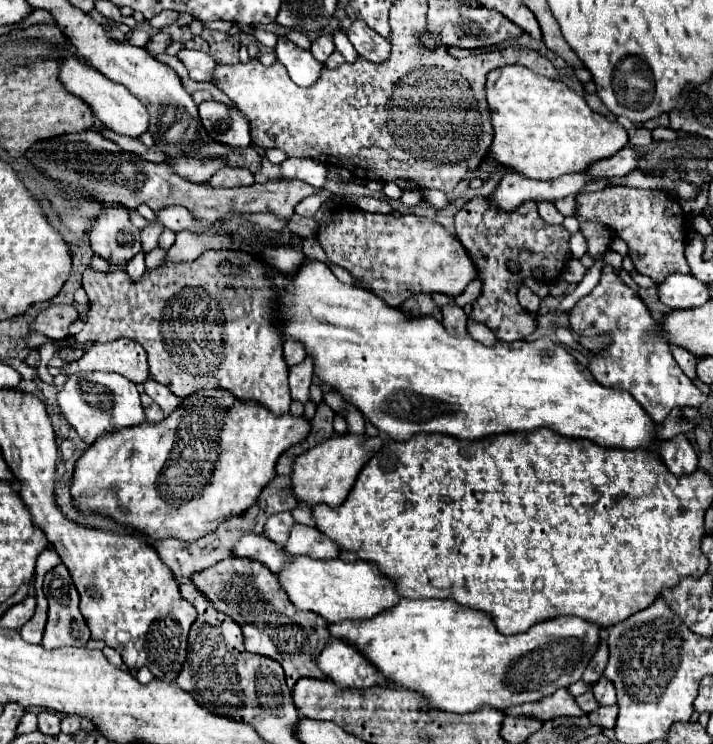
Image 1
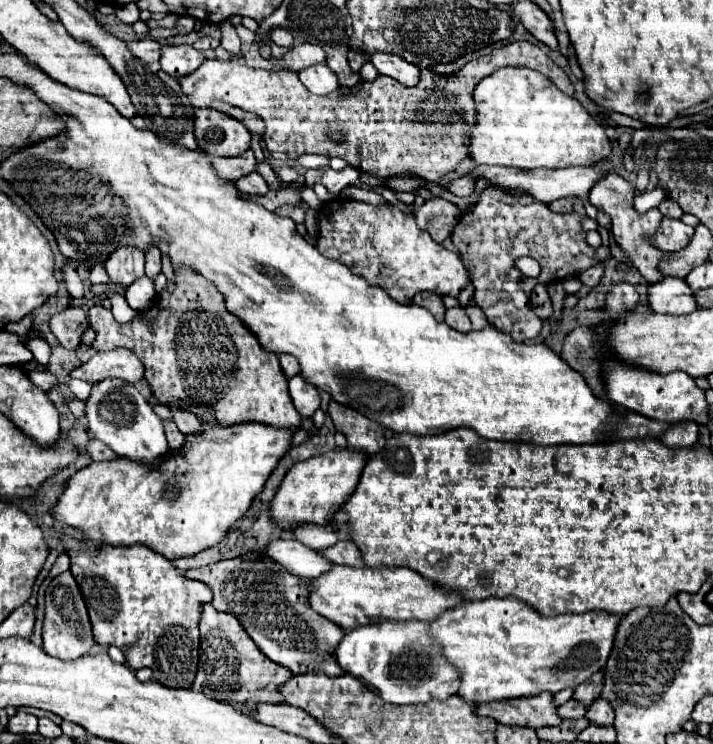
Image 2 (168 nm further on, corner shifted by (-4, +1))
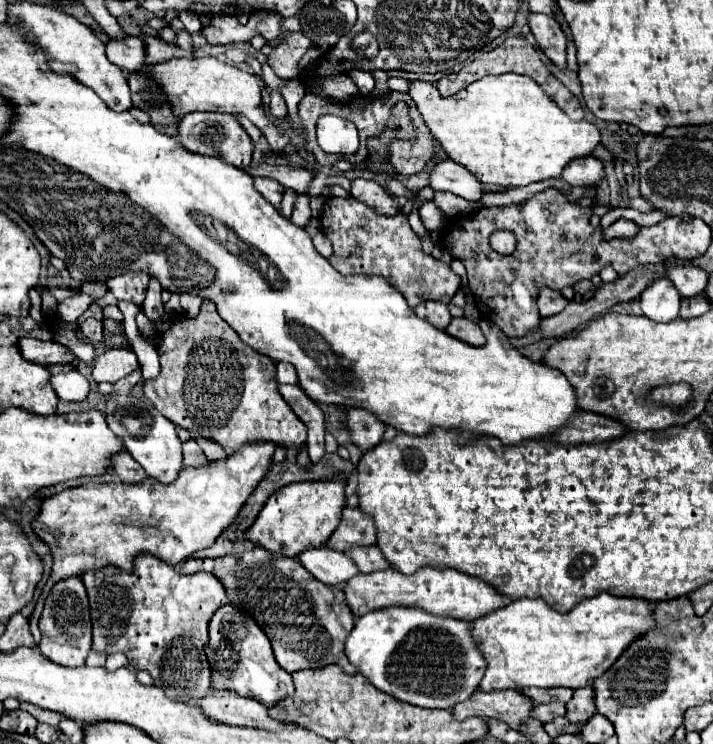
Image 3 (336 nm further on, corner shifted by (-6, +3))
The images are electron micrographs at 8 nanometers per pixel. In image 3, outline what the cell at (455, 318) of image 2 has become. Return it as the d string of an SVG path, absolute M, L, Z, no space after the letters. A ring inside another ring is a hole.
M452 318L450 326L446 328L446 332L456 338L456 340L462 340L470 346L484 346L486 344L486 338L480 330L480 326L476 322L470 322L466 318Z

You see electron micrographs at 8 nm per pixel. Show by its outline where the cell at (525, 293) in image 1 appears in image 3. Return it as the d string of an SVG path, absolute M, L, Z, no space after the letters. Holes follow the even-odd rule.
M544 288L540 292L540 296L538 296L538 310L540 310L540 316L542 318L562 312L566 304L568 304L568 300L560 292L550 290L550 288Z

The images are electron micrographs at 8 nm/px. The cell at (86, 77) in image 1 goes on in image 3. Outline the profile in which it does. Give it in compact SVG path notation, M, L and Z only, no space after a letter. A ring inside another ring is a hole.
M16 2L16 4L8 4L8 22L26 30L26 36L44 50L54 72L70 74L84 86L92 88L106 102L110 110L126 112L132 108L126 74L118 66L108 62L104 42L74 16L32 2Z

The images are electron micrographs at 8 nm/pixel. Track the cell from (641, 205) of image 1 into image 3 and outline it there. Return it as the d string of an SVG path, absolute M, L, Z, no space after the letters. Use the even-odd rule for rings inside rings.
M584 156L584 160L572 160L562 172L562 180L570 186L596 186L604 176L604 166L594 156Z

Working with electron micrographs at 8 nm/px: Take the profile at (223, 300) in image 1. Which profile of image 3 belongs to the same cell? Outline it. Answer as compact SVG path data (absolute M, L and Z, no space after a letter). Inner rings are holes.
M208 300L202 304L202 312L196 318L178 316L172 322L172 328L162 334L158 344L158 354L162 362L160 376L156 380L144 382L144 396L176 426L186 428L192 436L204 436L208 440L220 442L228 452L238 452L244 444L274 442L282 448L300 450L306 444L306 426L290 410L278 390L276 382L276 364L248 348L240 336L218 316L216 306Z

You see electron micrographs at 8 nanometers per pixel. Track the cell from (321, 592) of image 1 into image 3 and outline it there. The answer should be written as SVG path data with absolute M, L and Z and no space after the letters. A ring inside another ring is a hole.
M432 566L420 568L416 574L400 574L394 568L388 570L378 570L372 574L358 574L346 584L346 602L350 610L356 616L362 616L366 612L386 608L386 606L418 606L430 614L436 616L450 616L450 618L460 618L460 620L476 620L480 616L486 616L488 612L496 608L504 608L512 600L484 580L472 578L468 574L460 574L458 570L440 570Z

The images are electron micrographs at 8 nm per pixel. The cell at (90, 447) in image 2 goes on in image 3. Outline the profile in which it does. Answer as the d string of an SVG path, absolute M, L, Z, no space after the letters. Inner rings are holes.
M120 452L114 456L114 472L118 474L118 478L124 484L144 482L148 478L146 472L140 468L140 464L136 464L136 460L132 460L132 456L128 456L128 452Z

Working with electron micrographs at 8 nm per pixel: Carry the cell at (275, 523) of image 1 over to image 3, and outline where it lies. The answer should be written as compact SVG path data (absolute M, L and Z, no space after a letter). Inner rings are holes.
M350 508L342 512L340 524L326 542L328 548L346 552L356 546L374 546L376 544L376 526L372 518L360 508Z

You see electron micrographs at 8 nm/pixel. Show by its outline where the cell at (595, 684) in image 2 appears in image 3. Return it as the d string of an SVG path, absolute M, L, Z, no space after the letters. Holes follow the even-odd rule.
M586 686L586 688L576 690L576 692L574 692L574 698L566 704L566 708L568 708L566 718L568 718L572 724L586 724L586 722L596 714L592 688Z

